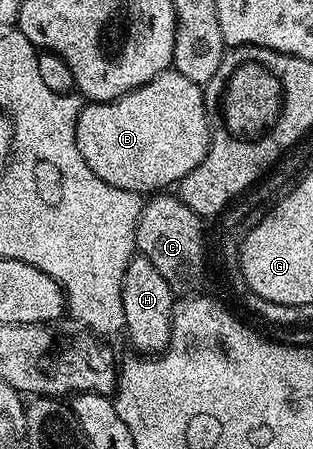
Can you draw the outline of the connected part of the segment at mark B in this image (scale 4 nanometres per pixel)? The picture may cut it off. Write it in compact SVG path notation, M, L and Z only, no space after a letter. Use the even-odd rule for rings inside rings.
M166 70L151 82L123 94L118 100L89 102L77 113L77 145L83 162L111 186L142 194L157 194L168 184L176 185L203 158L209 149L209 114L205 111L202 85L183 78L183 74Z

